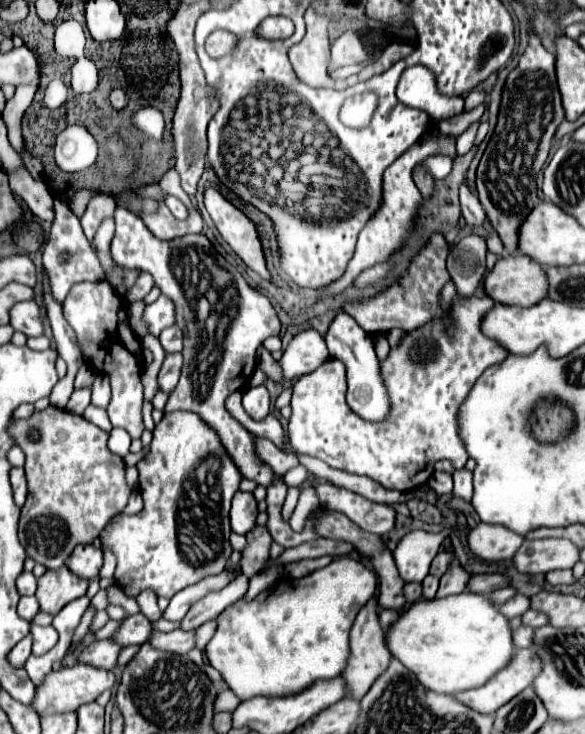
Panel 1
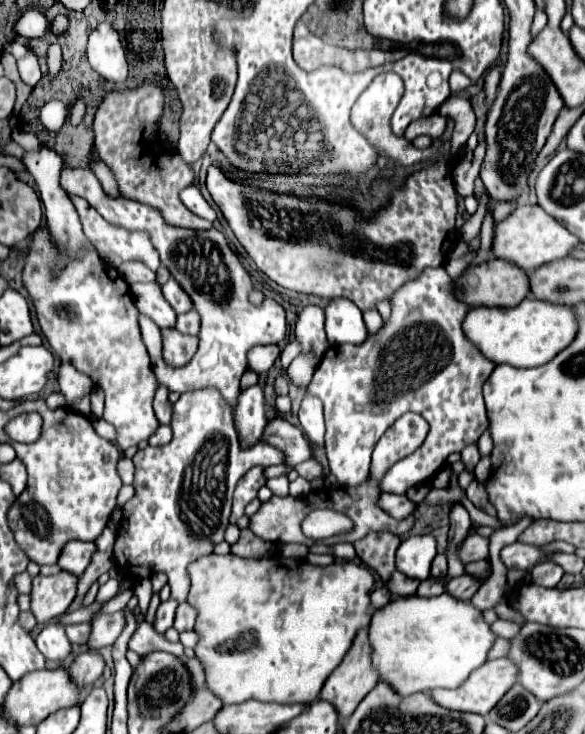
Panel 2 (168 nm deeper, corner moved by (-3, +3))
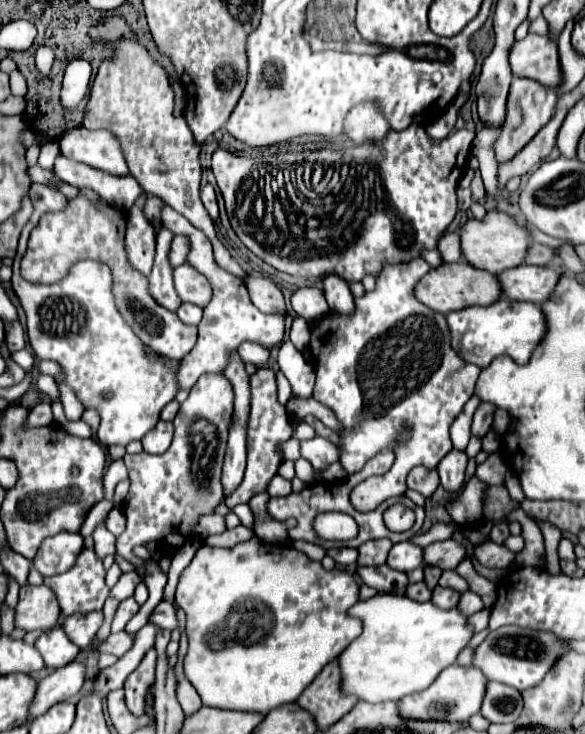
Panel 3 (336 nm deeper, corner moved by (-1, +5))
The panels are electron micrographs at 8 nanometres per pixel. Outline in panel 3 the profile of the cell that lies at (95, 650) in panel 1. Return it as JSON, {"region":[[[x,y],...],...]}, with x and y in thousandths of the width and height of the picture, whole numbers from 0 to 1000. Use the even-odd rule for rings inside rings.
{"region":[[[133,899],[92,913],[68,926],[62,956],[55,956],[55,978],[75,973],[85,962],[126,951],[147,929],[147,907]]]}

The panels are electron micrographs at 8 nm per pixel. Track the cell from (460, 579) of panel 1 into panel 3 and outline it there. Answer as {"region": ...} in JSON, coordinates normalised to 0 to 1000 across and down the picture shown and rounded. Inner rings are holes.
{"region":[[[769,613],[756,629],[749,632],[749,646],[752,646],[752,659],[766,673],[783,673],[786,665],[793,662],[793,640],[797,640],[800,624],[786,613]]]}

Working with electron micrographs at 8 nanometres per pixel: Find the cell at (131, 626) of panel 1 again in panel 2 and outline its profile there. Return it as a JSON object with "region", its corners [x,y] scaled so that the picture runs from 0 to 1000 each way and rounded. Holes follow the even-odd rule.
{"region":[[[191,834],[191,837],[164,837],[154,845],[154,869],[150,869],[150,883],[154,886],[171,886],[178,880],[191,880],[198,869],[205,866],[212,856],[212,837],[209,834]]]}

